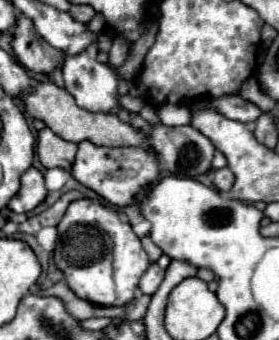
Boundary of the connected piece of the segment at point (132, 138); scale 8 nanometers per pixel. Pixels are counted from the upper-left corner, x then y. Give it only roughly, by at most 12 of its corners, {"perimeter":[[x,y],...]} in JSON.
{"perimeter":[[38,82],[26,112],[60,138],[96,146],[146,146],[116,114],[76,106],[64,88]]}

